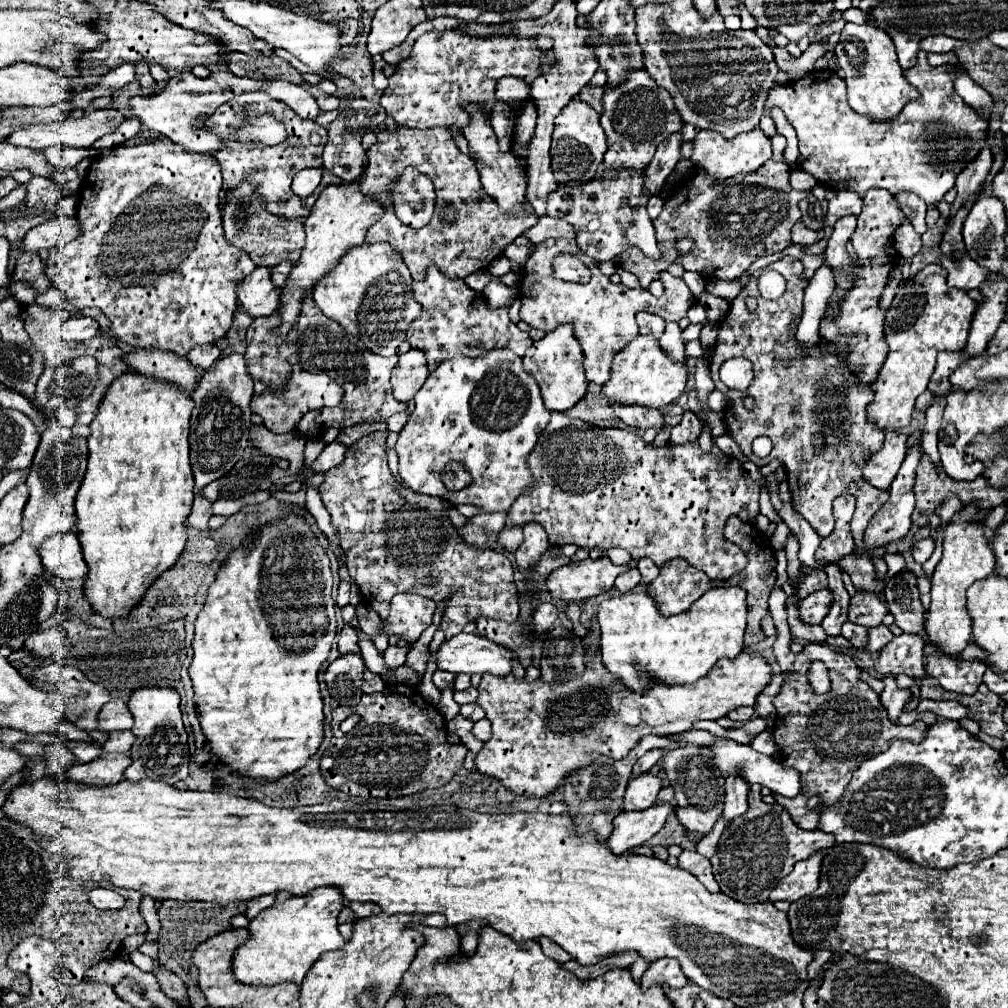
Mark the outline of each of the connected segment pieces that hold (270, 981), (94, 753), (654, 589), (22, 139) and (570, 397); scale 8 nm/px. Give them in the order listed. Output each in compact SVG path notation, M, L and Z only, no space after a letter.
M320 886L306 896L292 896L286 902L262 910L250 922L250 938L236 950L232 970L242 984L274 986L282 982L300 984L308 968L326 950L340 950L346 942L338 932L338 914L344 906L344 896L338 886Z
M72 742L72 744L70 744L70 752L72 752L78 760L82 760L82 762L92 762L92 760L98 758L104 750L102 750L102 746L94 744L94 742Z
M674 560L660 568L658 578L648 586L648 594L654 596L660 612L670 616L678 614L680 610L688 610L690 604L708 592L714 584L714 580L708 580L706 574L684 564L684 560Z
M106 108L106 110L86 110L82 118L66 118L62 122L56 124L48 124L48 126L32 126L32 128L20 128L16 132L12 132L12 136L6 140L10 144L16 146L28 146L34 150L46 150L52 146L70 146L70 148L90 148L98 138L102 138L104 134L116 132L116 128L122 124L126 116L116 110L116 108Z
M562 324L554 332L548 332L542 340L532 344L532 348L524 356L524 370L536 378L536 382L542 390L546 410L566 412L566 410L574 408L586 396L588 380L586 380L582 362L584 362L582 348L580 348L576 336L572 336L572 328L568 328L568 324Z

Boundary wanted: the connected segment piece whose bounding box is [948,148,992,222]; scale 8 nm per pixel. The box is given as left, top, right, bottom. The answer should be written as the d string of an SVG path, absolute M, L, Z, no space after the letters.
M984 148L980 152L980 158L976 158L972 164L968 164L968 168L964 172L960 172L958 180L956 180L956 200L950 206L950 216L948 222L956 216L956 212L968 202L968 198L972 194L978 194L986 182L986 176L992 168L992 152L988 148Z

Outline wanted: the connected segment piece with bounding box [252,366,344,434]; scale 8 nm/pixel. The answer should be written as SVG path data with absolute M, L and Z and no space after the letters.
M300 366L292 368L292 376L286 382L286 388L266 388L260 396L254 396L252 400L252 410L256 414L262 416L264 426L274 432L274 434L286 434L292 432L296 428L296 424L300 422L300 418L310 412L310 410L318 410L324 406L336 406L340 404L344 396L344 388L340 388L340 384L336 384L336 380L332 380L328 374L312 374L302 370Z

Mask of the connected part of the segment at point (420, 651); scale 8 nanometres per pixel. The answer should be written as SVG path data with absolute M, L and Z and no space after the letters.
M418 642L412 646L412 650L408 652L408 660L406 660L408 666L416 668L418 674L422 676L424 670L426 670L426 660L424 660L424 646L420 646Z

